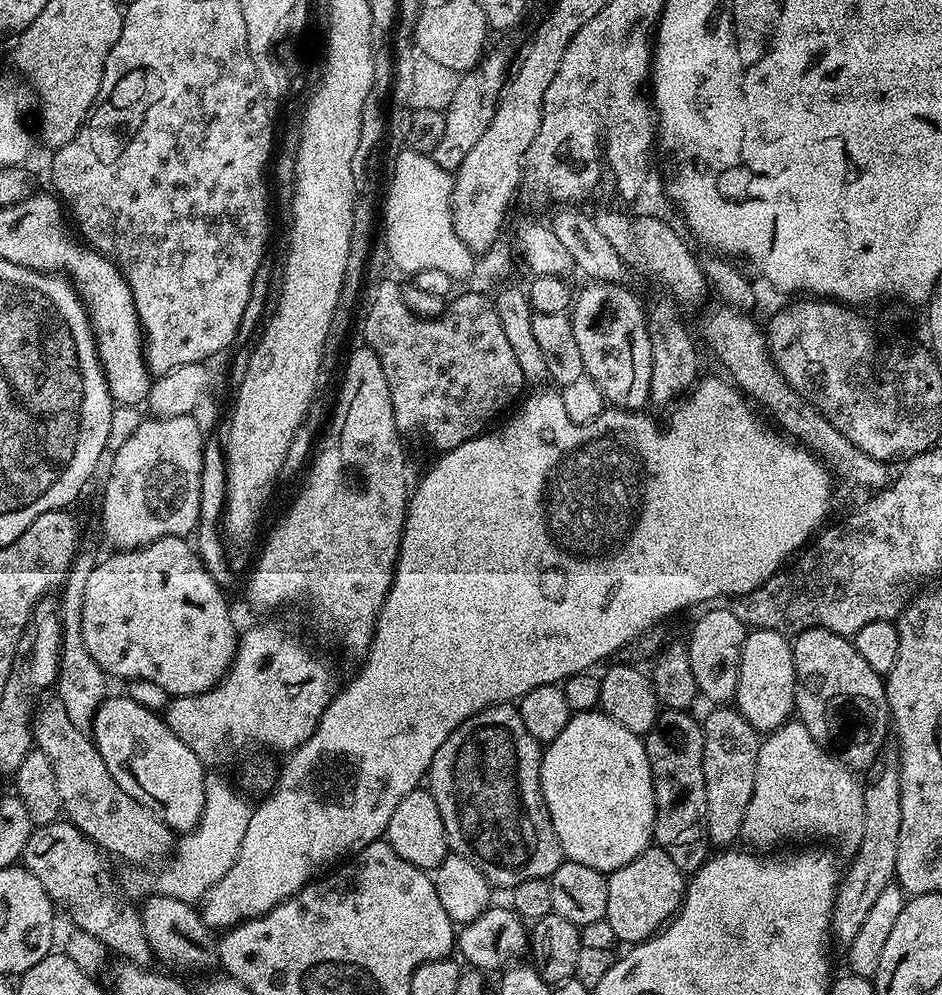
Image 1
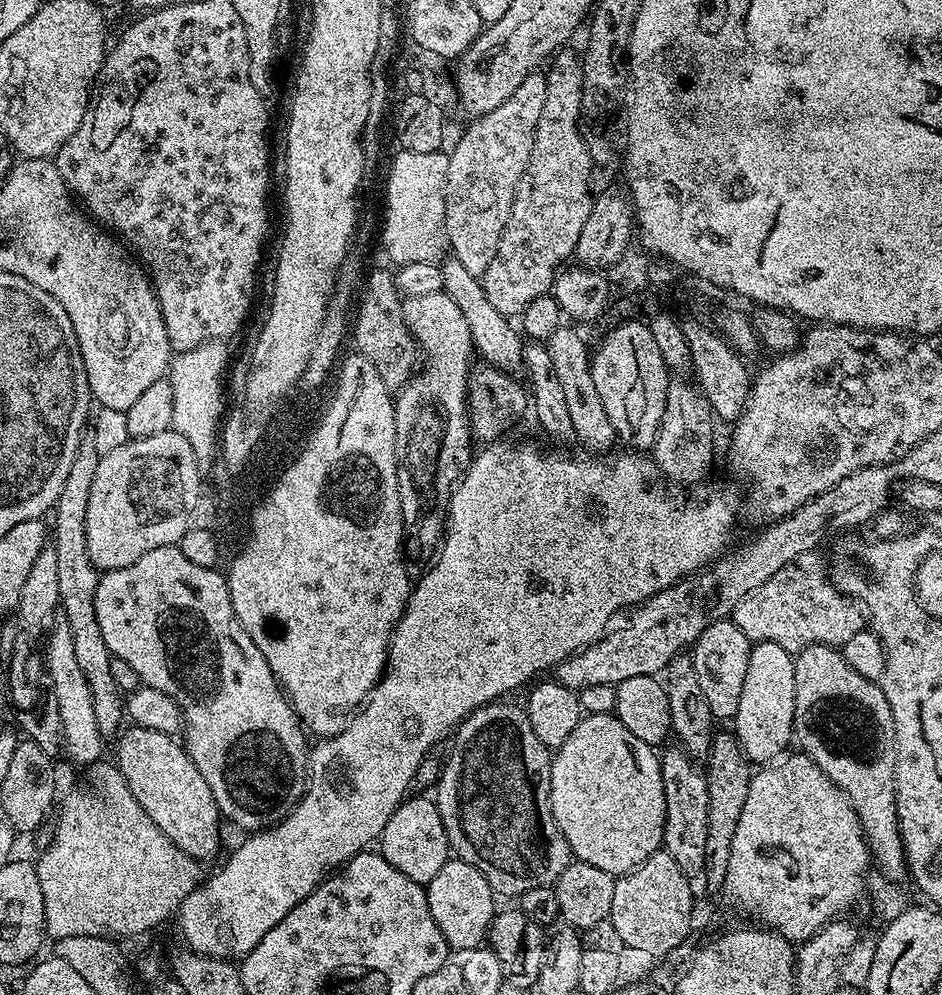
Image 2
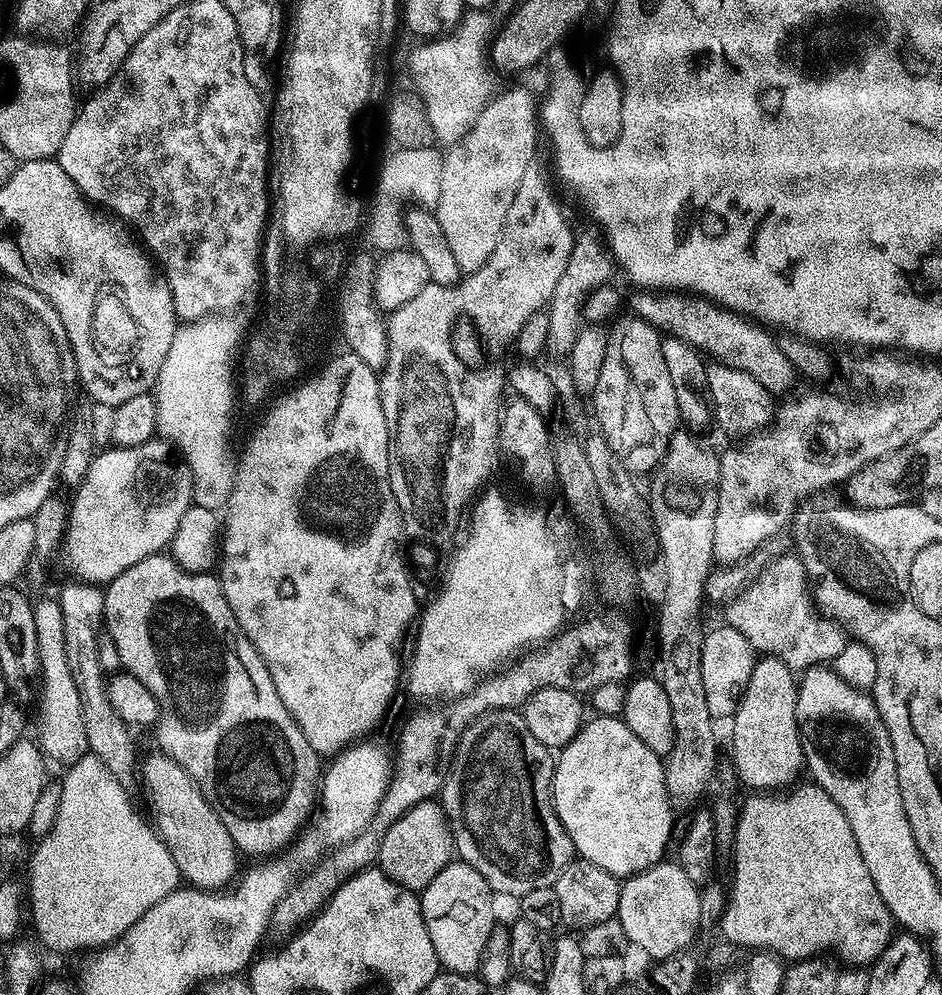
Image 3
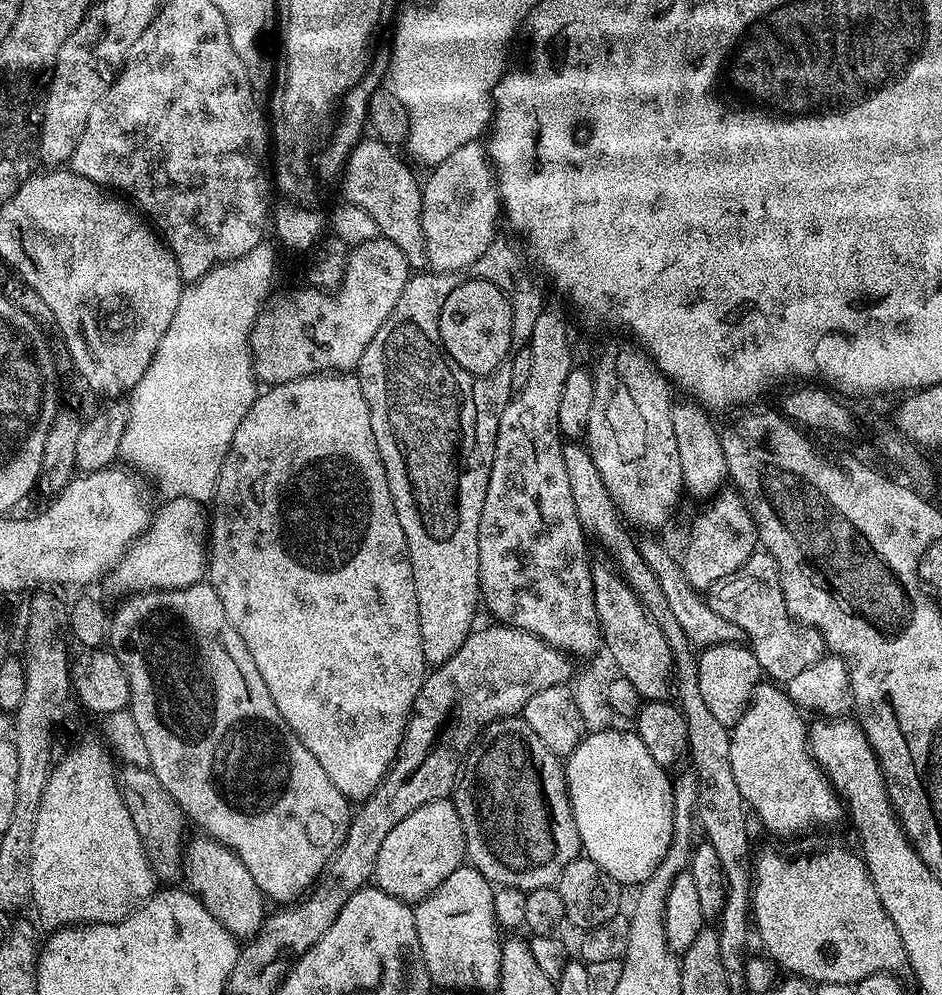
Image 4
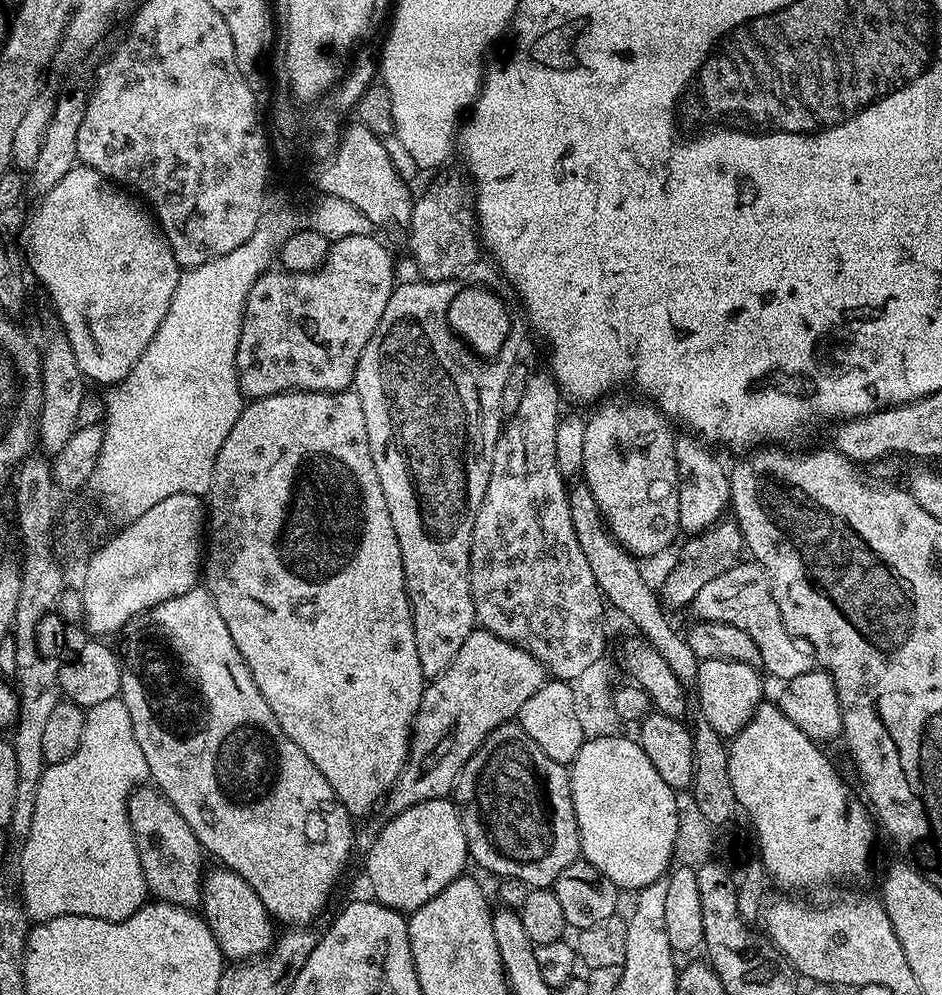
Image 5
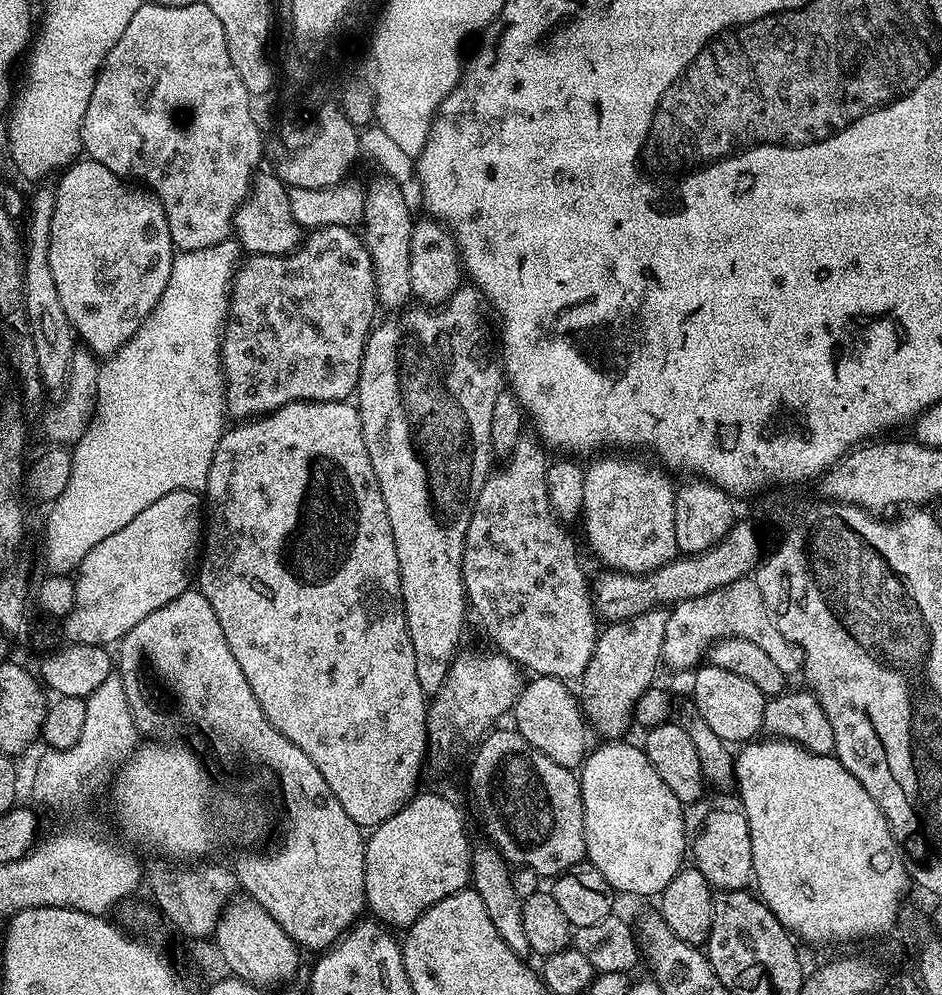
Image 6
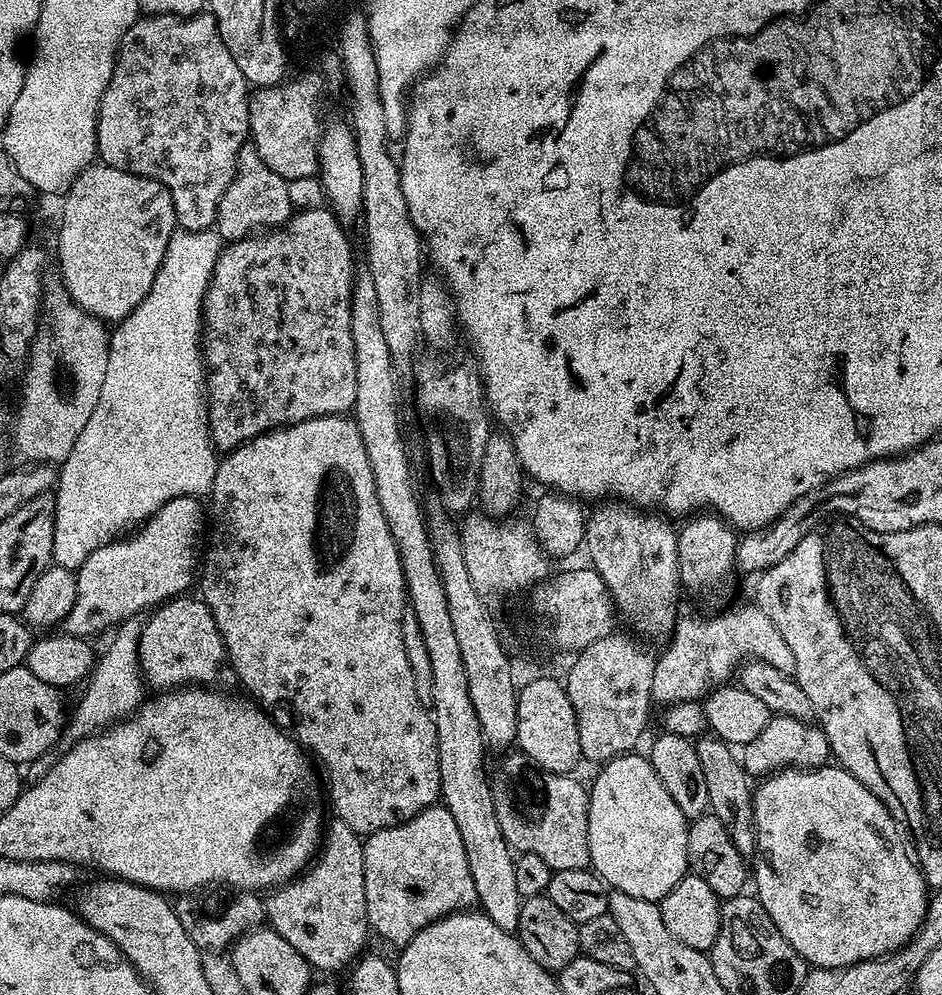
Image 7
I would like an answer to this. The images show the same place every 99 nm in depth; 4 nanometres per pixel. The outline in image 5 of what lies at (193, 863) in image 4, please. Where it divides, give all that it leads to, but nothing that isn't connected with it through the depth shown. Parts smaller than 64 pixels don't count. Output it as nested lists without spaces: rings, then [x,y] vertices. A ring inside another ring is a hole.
[[[223,866],[217,869],[217,872],[209,871],[202,884],[202,915],[208,921],[208,929],[214,934],[221,952],[229,961],[243,962],[265,955],[274,944],[273,917],[269,916],[266,906],[262,906],[262,898],[254,894],[252,887],[237,872]]]

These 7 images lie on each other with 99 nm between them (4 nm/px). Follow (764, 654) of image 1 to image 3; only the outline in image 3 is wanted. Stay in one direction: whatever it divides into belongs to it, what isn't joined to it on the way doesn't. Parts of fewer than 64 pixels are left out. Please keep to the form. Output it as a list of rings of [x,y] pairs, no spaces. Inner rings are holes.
[[[778,658],[757,659],[736,715],[731,717],[732,760],[748,790],[784,790],[805,767],[800,731],[796,725],[797,677]]]

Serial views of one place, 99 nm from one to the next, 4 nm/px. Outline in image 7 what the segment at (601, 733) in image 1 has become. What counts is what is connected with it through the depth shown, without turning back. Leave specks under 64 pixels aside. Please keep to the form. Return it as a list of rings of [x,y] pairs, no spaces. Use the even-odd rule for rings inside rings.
[[[637,754],[614,757],[605,763],[596,781],[590,784],[588,801],[588,845],[590,846],[590,867],[609,889],[625,892],[634,898],[659,902],[666,893],[674,890],[678,882],[689,871],[688,841],[689,821],[678,810],[674,798],[666,792],[666,786],[652,769],[651,759],[644,760]]]

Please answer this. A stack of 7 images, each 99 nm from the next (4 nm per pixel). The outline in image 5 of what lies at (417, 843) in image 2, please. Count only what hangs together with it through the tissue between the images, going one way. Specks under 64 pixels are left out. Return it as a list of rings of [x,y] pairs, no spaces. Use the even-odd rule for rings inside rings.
[[[451,799],[427,800],[395,813],[392,821],[381,830],[368,852],[368,884],[372,887],[371,895],[380,904],[392,908],[395,912],[411,914],[417,912],[426,902],[430,902],[450,882],[465,875],[464,863],[469,863],[468,839],[464,833],[464,823],[460,821],[460,809]]]

